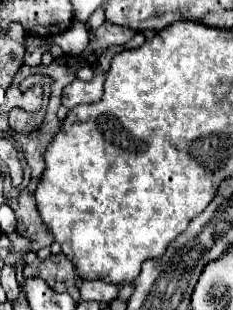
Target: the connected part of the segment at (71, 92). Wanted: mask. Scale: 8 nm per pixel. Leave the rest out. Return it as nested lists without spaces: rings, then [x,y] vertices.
[[[96,67],[96,79],[90,83],[84,83],[80,79],[76,79],[74,83],[66,85],[62,91],[62,105],[66,109],[84,105],[84,103],[96,103],[98,99],[102,99],[102,89],[104,89],[104,75],[102,69]]]

